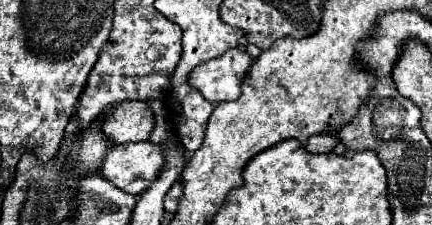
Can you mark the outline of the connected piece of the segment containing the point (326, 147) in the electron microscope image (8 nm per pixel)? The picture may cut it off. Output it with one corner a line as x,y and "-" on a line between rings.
317,135
317,137
309,137
305,149
309,153
331,153
337,143
339,139
333,135

